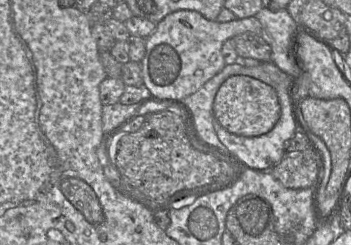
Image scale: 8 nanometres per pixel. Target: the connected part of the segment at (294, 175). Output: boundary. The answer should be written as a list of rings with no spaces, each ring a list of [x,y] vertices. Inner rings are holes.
[[[310,143],[304,150],[286,153],[271,173],[289,189],[315,188],[322,176],[323,161],[319,151]]]

